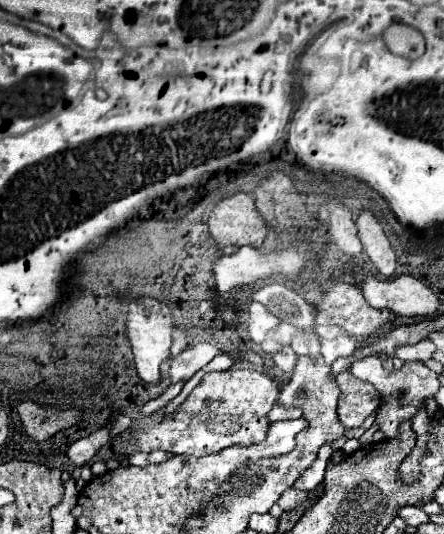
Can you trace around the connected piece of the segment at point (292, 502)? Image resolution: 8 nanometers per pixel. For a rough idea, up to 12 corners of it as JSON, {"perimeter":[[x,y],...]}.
{"perimeter":[[295,488],[283,492],[279,498],[281,508],[295,508],[307,500],[307,492]]}

